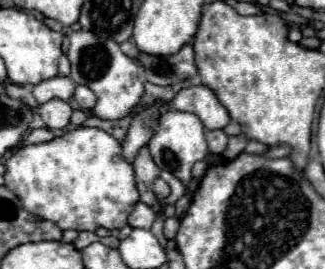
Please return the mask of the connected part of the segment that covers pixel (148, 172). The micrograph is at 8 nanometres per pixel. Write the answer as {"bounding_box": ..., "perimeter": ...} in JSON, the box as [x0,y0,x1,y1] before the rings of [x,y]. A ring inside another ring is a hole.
{"bounding_box":[133,147,159,211],"perimeter":[[[147,147],[139,149],[139,153],[133,161],[133,169],[135,169],[135,179],[137,179],[137,189],[139,189],[141,201],[157,211],[159,203],[153,193],[153,181],[159,177],[159,167],[153,163]]]}

